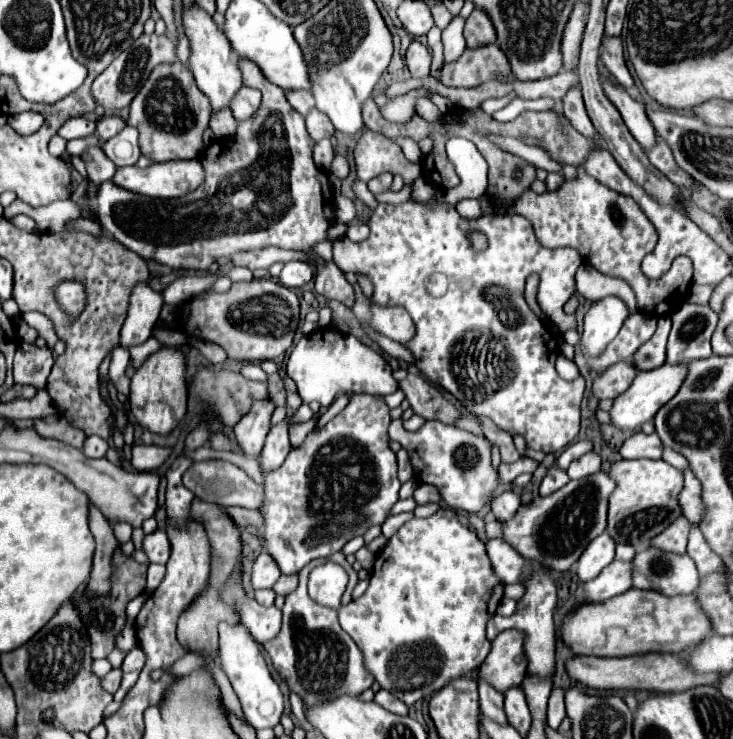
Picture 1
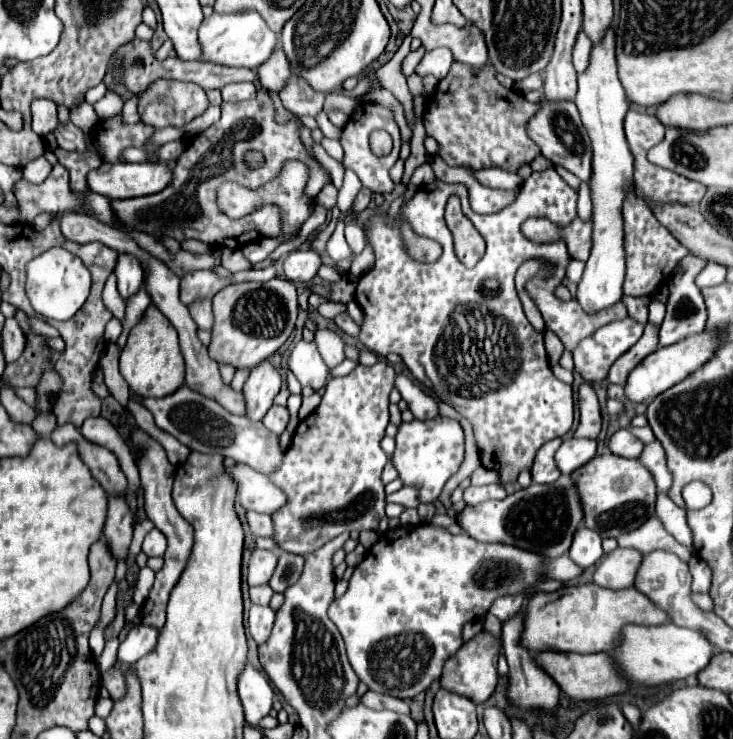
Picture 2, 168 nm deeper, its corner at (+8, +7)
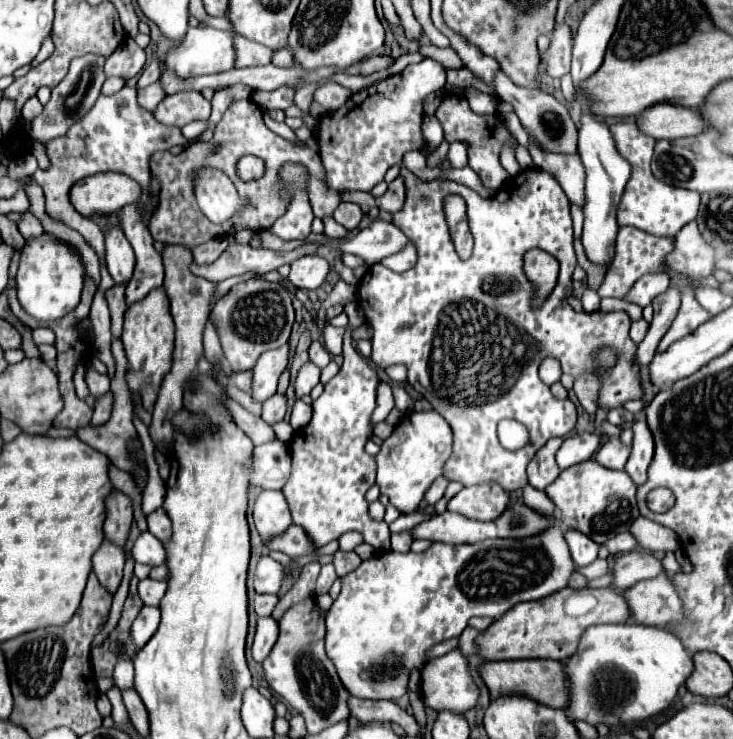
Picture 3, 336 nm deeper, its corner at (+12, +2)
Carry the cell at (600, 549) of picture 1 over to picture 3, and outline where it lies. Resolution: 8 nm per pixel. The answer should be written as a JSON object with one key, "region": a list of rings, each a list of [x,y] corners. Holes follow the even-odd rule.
{"region":[[[568,530],[564,534],[568,546],[570,546],[570,554],[576,566],[588,566],[590,562],[596,560],[598,556],[598,544],[592,542],[586,534],[580,534],[578,530]]]}

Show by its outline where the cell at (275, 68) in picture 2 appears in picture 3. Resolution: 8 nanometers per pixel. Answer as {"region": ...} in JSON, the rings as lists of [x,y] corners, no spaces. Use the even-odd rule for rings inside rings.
{"region":[[[236,36],[236,50],[238,50],[238,58],[236,58],[236,68],[250,68],[250,66],[266,66],[272,62],[272,54],[274,50],[270,50],[264,44],[246,40],[242,36]]]}

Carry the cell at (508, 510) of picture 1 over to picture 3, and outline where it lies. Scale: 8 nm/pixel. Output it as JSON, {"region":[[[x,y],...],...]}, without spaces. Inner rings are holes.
{"region":[[[476,484],[462,488],[450,502],[450,512],[460,512],[476,520],[492,520],[508,506],[508,492],[496,484]]]}

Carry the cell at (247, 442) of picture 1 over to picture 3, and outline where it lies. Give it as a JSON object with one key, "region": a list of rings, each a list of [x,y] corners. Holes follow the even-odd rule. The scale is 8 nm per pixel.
{"region":[[[288,344],[276,348],[276,350],[268,350],[264,352],[256,366],[254,366],[254,378],[252,378],[252,398],[256,402],[264,402],[270,396],[276,394],[276,386],[278,386],[278,378],[284,372],[284,368],[288,366]]]}

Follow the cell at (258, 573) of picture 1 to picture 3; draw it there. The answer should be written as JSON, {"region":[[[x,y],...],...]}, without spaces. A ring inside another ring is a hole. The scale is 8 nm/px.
{"region":[[[262,556],[256,566],[254,588],[258,594],[276,594],[284,578],[284,568],[270,556]]]}

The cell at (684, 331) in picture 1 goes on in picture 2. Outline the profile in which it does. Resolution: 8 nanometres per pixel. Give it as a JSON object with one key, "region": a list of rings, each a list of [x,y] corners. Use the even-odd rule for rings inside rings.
{"region":[[[688,253],[680,265],[676,267],[676,273],[672,273],[670,277],[670,299],[668,299],[668,305],[666,305],[666,317],[664,317],[664,323],[660,327],[660,345],[666,347],[666,345],[674,345],[694,333],[700,333],[706,325],[706,305],[704,305],[704,299],[702,299],[702,293],[700,289],[696,287],[696,277],[698,273],[706,267],[706,261],[702,261],[700,257]]]}

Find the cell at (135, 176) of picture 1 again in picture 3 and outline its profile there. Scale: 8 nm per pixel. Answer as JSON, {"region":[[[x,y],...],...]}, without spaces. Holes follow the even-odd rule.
{"region":[[[100,172],[76,182],[70,190],[72,206],[88,218],[88,214],[118,214],[124,206],[138,202],[142,186],[126,174]]]}

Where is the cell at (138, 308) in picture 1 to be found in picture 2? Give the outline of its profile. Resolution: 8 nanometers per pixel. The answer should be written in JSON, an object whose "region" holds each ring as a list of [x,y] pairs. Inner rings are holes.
{"region":[[[118,253],[114,273],[118,277],[118,291],[120,291],[122,299],[128,299],[130,295],[134,295],[140,289],[144,269],[142,269],[140,261],[136,261],[136,257],[128,257],[128,253]]]}

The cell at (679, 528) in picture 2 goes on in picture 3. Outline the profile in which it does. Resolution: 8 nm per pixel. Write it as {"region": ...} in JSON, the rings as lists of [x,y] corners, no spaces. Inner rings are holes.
{"region":[[[644,516],[636,518],[636,524],[632,524],[630,530],[638,544],[646,550],[654,550],[654,552],[674,552],[680,548],[680,538],[676,536],[674,530],[668,530],[666,526],[652,522]]]}

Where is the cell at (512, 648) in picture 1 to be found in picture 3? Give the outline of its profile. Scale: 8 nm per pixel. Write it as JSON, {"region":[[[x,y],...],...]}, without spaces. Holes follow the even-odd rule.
{"region":[[[452,650],[440,658],[432,658],[422,670],[422,702],[424,706],[440,710],[452,710],[456,714],[464,714],[478,704],[480,690],[468,670],[468,658],[460,650]]]}

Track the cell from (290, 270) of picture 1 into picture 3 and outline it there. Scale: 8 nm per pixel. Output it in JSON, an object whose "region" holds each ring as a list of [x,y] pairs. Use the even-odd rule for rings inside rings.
{"region":[[[310,254],[310,256],[302,256],[302,258],[292,262],[288,280],[296,288],[314,290],[314,288],[318,288],[326,280],[328,270],[330,270],[330,264],[322,256]]]}

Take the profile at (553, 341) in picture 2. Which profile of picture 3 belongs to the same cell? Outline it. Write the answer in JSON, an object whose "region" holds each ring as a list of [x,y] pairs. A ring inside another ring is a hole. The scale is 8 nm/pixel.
{"region":[[[552,356],[544,358],[542,364],[540,364],[540,378],[542,378],[542,382],[548,384],[548,386],[552,386],[554,382],[560,380],[560,376],[562,376],[560,362],[556,358],[552,358]]]}

